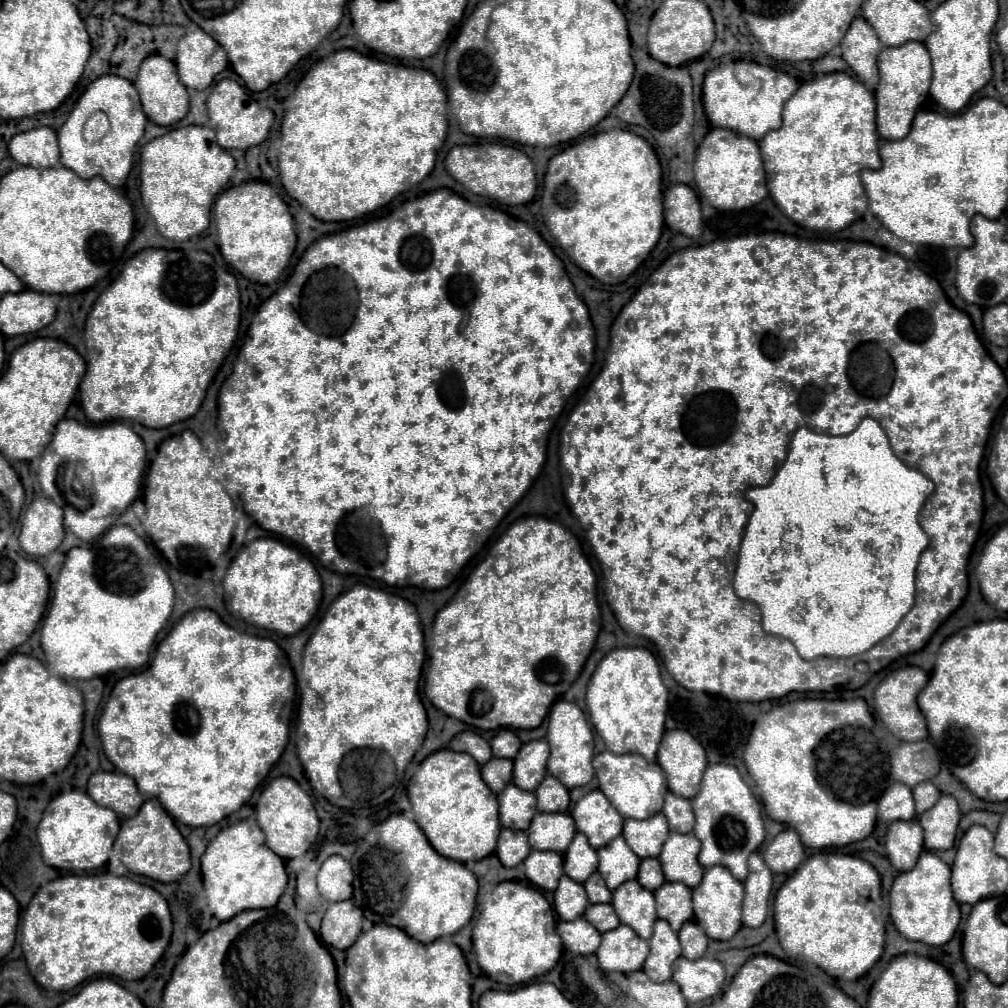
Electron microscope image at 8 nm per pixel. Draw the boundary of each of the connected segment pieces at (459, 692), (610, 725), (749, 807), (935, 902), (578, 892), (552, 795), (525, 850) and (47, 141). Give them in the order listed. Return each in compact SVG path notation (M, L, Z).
M537 516L518 519L490 549L489 556L474 568L451 601L435 614L433 640L426 646L429 667L424 673L425 694L430 702L433 702L439 710L443 710L447 716L453 716L469 726L483 728L483 730L495 730L495 728L527 728L529 730L529 728L537 728L547 716L551 704L569 690L569 686L581 672L587 656L594 648L601 626L596 591L597 577L577 538L571 534L570 530L551 519L537 518Z
M613 648L597 664L587 684L585 702L589 720L605 740L607 750L615 754L635 752L653 762L665 728L667 698L659 664L647 648Z
M709 764L703 772L701 790L695 798L691 798L691 802L697 818L693 834L701 840L699 864L705 868L723 864L737 880L745 880L749 874L747 858L763 842L765 830L761 806L751 794L749 786L743 782L739 770L731 764Z
M923 850L923 856L919 856L915 868L911 868L911 872L901 872L895 878L889 898L893 924L907 940L939 946L953 938L961 912L951 892L951 868L939 856Z
M563 874L563 880L559 880L559 886L555 890L553 904L561 920L575 920L583 916L583 912L589 906L589 900L587 900L587 892L583 892L583 884Z
M551 774L543 778L539 788L535 790L535 796L537 796L539 812L567 812L571 804L569 790L559 780L555 780L555 776Z
M511 828L501 830L495 854L499 856L503 866L511 868L521 864L529 852L531 852L531 846L527 844L527 832L515 832Z
M47 126L19 132L9 142L9 154L15 162L25 166L33 168L57 166L59 164L57 134Z

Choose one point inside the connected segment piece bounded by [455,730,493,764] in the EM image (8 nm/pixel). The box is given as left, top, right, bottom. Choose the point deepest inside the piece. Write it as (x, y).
(472, 743)

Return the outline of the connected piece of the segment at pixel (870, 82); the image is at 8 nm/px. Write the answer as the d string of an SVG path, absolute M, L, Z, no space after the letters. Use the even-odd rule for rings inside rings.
M857 16L847 34L841 40L843 60L855 70L859 80L867 88L875 88L879 82L879 70L877 70L877 54L881 52L881 42L877 38L877 32L863 20L863 16Z

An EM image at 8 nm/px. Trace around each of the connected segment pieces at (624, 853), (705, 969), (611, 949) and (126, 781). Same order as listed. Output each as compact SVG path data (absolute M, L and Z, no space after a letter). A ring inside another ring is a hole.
M617 836L611 840L611 844L605 844L599 852L599 874L607 882L611 890L619 888L623 882L633 880L639 870L639 856L631 852L623 836Z
M679 956L673 964L673 980L681 986L681 992L689 1002L701 1002L721 990L725 968L711 956L701 956L699 960Z
M619 924L619 928L603 932L603 942L597 950L599 966L607 972L641 970L647 956L649 956L647 940L637 936L627 924Z
M97 770L87 784L87 794L99 804L115 810L123 818L137 814L143 804L143 796L139 788L135 788L135 780L123 772L103 772Z

